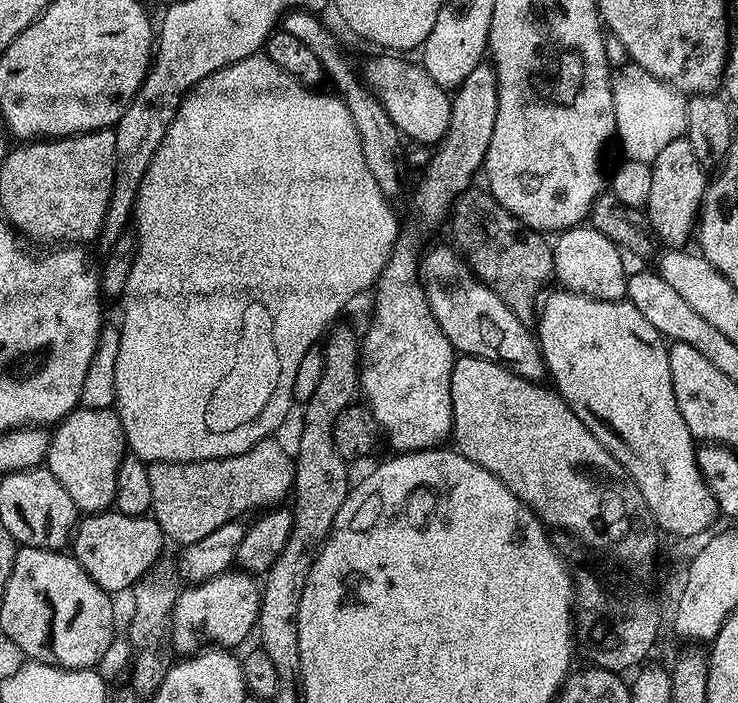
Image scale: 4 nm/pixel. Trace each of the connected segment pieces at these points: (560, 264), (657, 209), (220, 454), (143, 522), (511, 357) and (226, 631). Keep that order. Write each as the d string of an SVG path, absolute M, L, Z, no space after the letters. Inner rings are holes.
M591 226L567 228L559 233L552 244L555 279L561 280L570 292L580 292L583 296L593 296L596 300L623 300L628 291L629 273L624 272L621 249L616 247L606 234L598 234ZM621 256L621 257L620 257Z
M687 138L667 143L659 151L658 156L653 158L651 166L652 182L646 209L647 223L661 245L668 248L684 248L687 240L693 239L698 227L700 206L704 202L704 190L710 183L706 169L700 164Z
M257 54L234 62L198 82L184 96L184 100L178 106L176 116L170 122L166 130L166 138L162 138L162 146L154 154L150 166L146 170L146 178L142 178L142 186L136 195L136 207L134 209L134 247L136 257L134 266L130 266L130 278L124 283L122 301L124 300L124 313L120 316L120 341L116 344L116 365L112 368L112 388L116 391L116 404L114 411L122 422L124 439L131 455L137 456L145 462L194 462L195 460L217 460L227 456L237 456L246 450L250 450L258 442L269 439L272 432L288 416L288 411L294 407L292 391L294 390L294 374L298 374L298 362L302 362L302 354L310 350L321 339L322 333L333 323L332 319L355 298L359 292L364 292L375 285L376 280L382 274L386 262L392 257L392 251L396 245L397 236L401 235L402 228L396 225L396 216L392 213L389 197L374 182L370 174L370 166L366 166L366 157L362 155L362 142L358 138L358 126L354 126L354 118L350 118L350 110L346 110L343 100L339 95L331 94L327 96L324 92L316 92L315 87L307 84L301 84L290 74L286 74L269 60L267 55Z
M115 510L88 514L77 523L76 531L70 541L71 555L110 594L127 593L132 585L157 567L160 551L166 545L164 531L151 515L127 516Z
M440 244L421 255L420 284L438 326L442 326L442 334L446 334L457 353L501 363L527 380L545 379L544 356L533 329L520 320L494 290L477 280L476 273L455 247Z
M227 570L209 580L193 583L185 592L183 589L176 597L170 617L171 651L185 657L201 651L205 645L235 649L235 644L242 643L251 632L253 635L257 627L261 591L257 577L243 570Z

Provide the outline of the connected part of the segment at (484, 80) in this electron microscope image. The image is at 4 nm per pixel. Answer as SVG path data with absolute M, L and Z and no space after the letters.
M491 63L475 66L451 97L450 126L444 139L435 145L432 160L422 169L424 177L412 196L412 208L416 216L432 228L449 219L456 199L473 187L472 179L484 167L486 150L490 146L490 134L494 134L494 118L498 118L498 82L496 69Z

